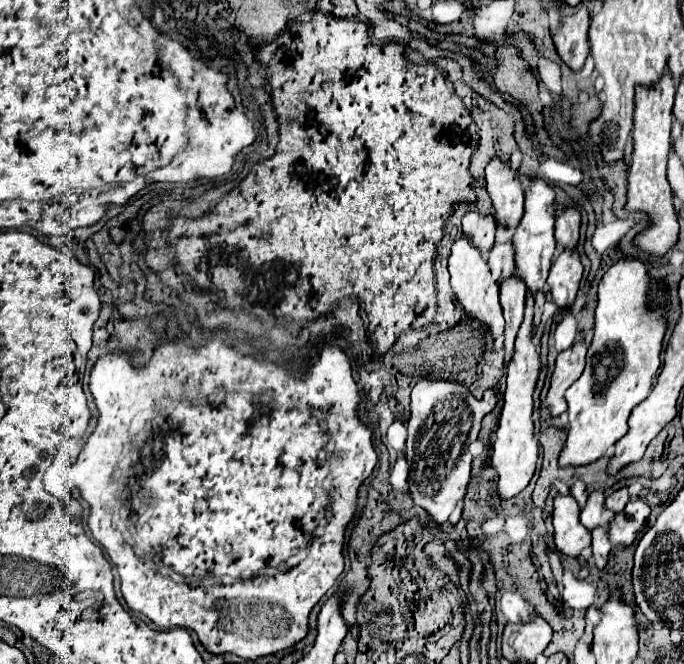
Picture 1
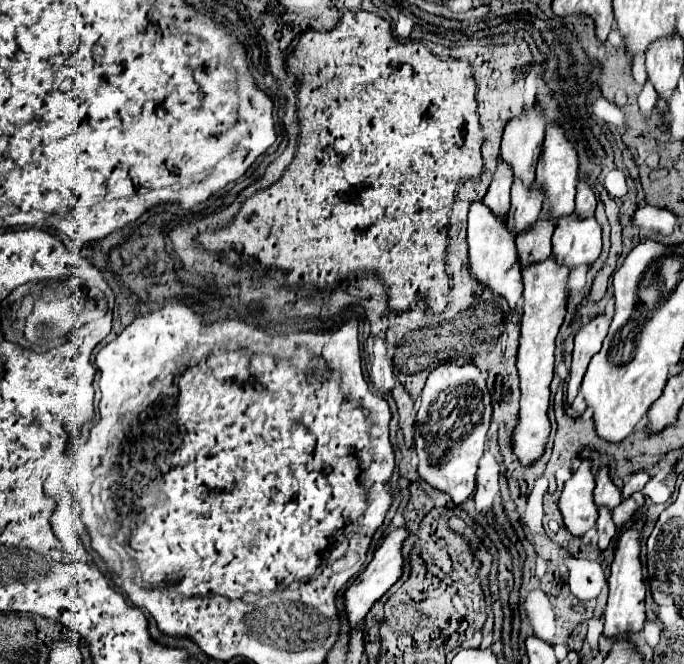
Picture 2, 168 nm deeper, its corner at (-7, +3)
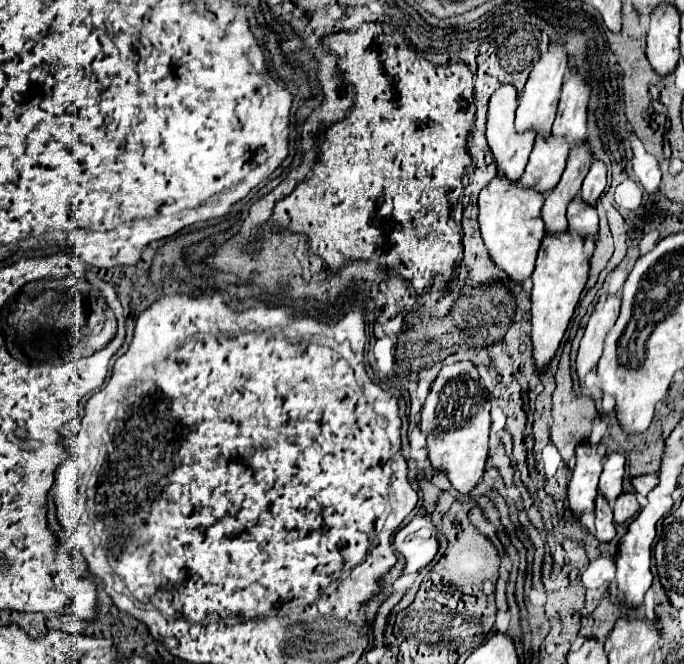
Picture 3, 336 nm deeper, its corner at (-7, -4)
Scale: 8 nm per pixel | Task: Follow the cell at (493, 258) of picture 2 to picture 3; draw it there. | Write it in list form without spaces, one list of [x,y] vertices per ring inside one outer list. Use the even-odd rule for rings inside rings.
[[[497,175],[479,195],[479,225],[485,247],[493,263],[517,283],[523,283],[535,269],[539,243],[545,235],[545,223],[541,219],[543,203],[543,193],[527,189],[519,183],[519,179],[511,181],[505,175]]]

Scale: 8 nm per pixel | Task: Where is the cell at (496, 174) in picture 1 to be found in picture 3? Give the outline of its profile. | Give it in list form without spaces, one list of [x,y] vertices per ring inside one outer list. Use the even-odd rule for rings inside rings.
[[[553,43],[553,45],[549,45],[549,49],[545,53],[541,53],[539,61],[535,63],[535,67],[525,83],[523,95],[519,97],[519,109],[517,109],[517,117],[515,117],[515,127],[519,133],[533,129],[535,133],[547,135],[551,131],[551,125],[557,115],[561,83],[567,73],[567,61],[569,61],[567,47],[563,47],[561,43]]]

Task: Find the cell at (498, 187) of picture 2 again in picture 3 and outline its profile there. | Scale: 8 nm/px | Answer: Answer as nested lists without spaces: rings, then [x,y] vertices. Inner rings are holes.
[[[507,83],[507,85],[501,85],[489,99],[489,109],[487,109],[487,143],[497,159],[497,167],[499,167],[499,173],[507,175],[509,179],[519,179],[525,171],[525,165],[527,165],[527,159],[529,159],[529,153],[533,149],[533,143],[535,143],[535,131],[525,131],[525,133],[517,133],[515,131],[515,111],[517,111],[517,89],[515,85]]]

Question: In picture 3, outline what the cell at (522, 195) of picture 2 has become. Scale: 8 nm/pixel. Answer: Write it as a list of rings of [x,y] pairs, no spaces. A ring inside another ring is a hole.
[[[547,135],[547,139],[537,137],[521,183],[541,193],[555,189],[565,169],[569,149],[571,143],[567,143],[567,139],[555,139],[553,135]]]

